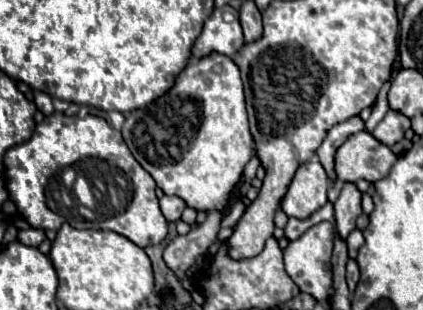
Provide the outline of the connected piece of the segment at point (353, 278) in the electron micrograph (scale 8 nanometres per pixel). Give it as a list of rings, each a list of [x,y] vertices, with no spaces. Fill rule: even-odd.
[[[349,259],[347,263],[347,285],[349,285],[349,291],[355,291],[359,283],[359,267],[357,267],[357,261]]]

